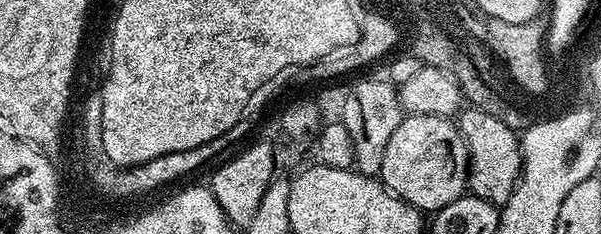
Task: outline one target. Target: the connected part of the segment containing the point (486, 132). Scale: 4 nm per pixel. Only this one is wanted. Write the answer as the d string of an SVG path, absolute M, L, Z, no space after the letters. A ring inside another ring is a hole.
M466 108L457 115L456 125L466 142L466 151L470 153L468 167L468 190L480 200L488 200L494 206L501 207L512 196L514 185L522 176L522 144L515 127L504 124L496 116L492 116L483 110Z

